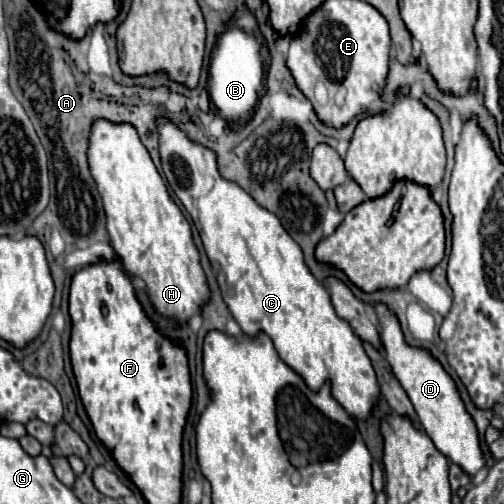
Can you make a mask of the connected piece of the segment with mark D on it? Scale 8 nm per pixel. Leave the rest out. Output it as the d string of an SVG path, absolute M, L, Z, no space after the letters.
M376 305L374 309L376 309L378 321L382 325L380 339L384 345L386 359L392 365L392 371L398 377L398 381L402 383L404 391L408 393L424 431L434 441L434 445L440 453L444 453L448 459L458 463L472 477L476 471L480 471L484 467L484 457L480 451L476 425L474 425L472 417L466 413L454 381L428 351L414 349L404 343L404 335L400 331L398 319L384 305Z

